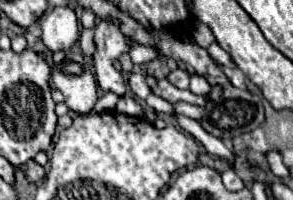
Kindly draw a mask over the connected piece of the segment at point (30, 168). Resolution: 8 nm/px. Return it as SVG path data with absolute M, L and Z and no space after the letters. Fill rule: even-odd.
M27 160L27 164L21 164L21 166L19 166L19 170L25 174L27 182L33 182L33 184L41 182L41 180L43 180L43 176L45 176L43 166L39 166L35 160Z

